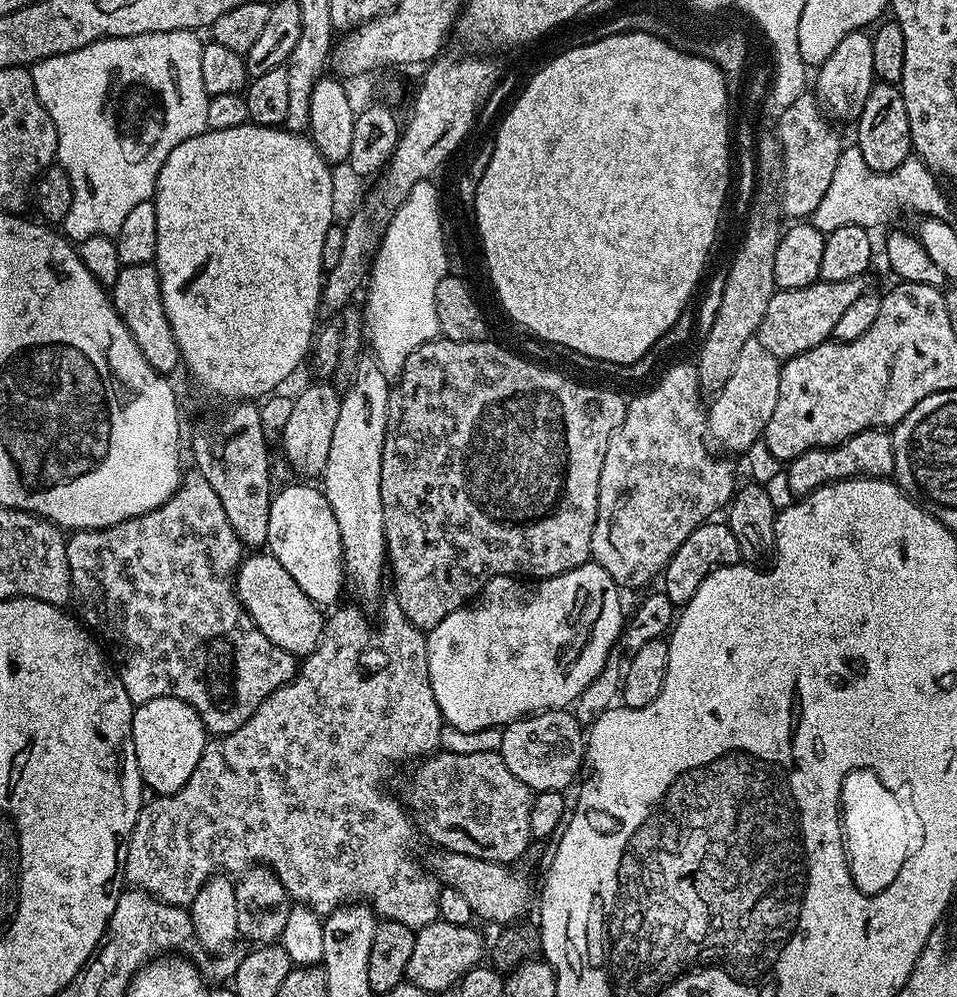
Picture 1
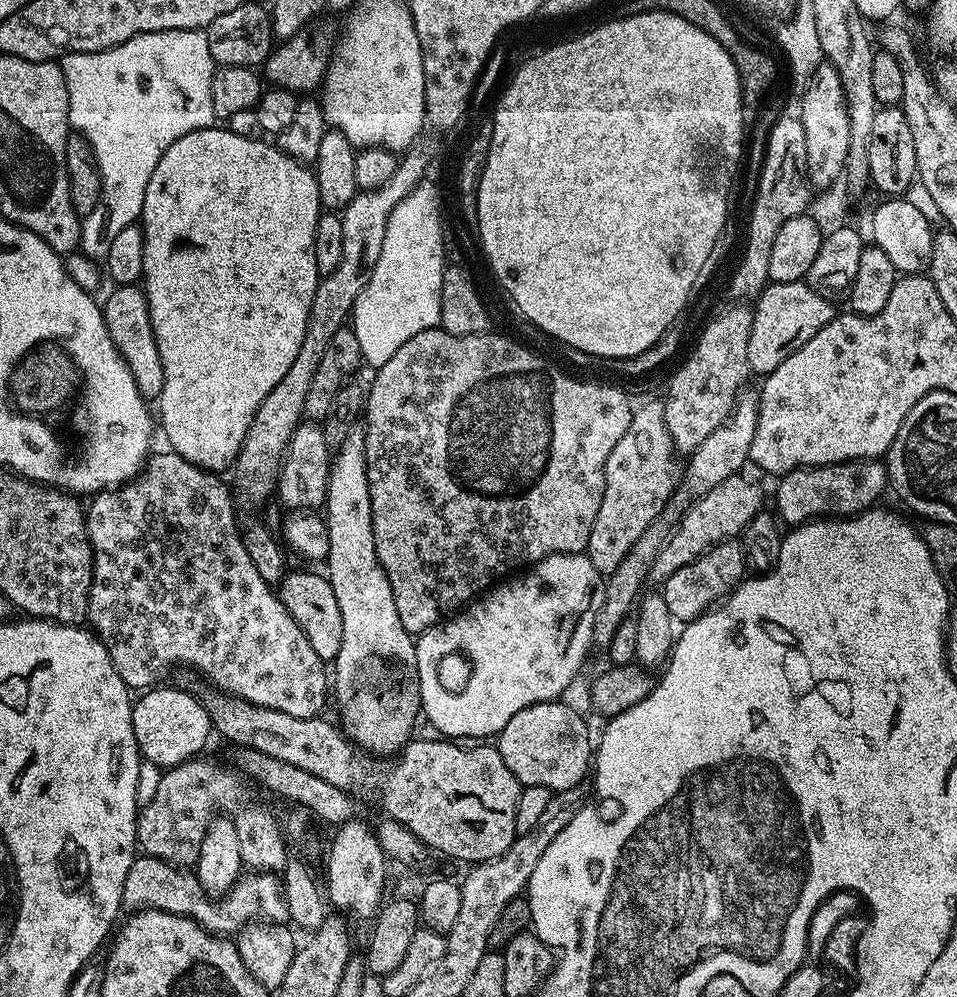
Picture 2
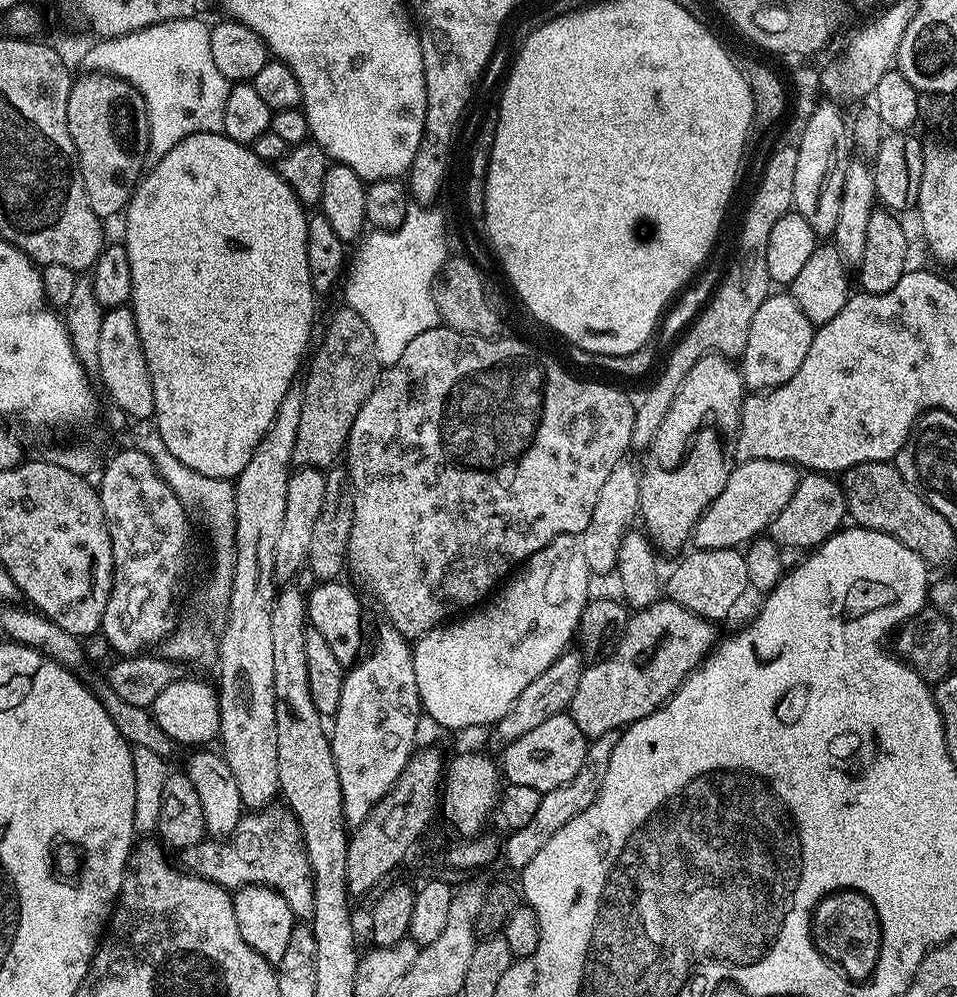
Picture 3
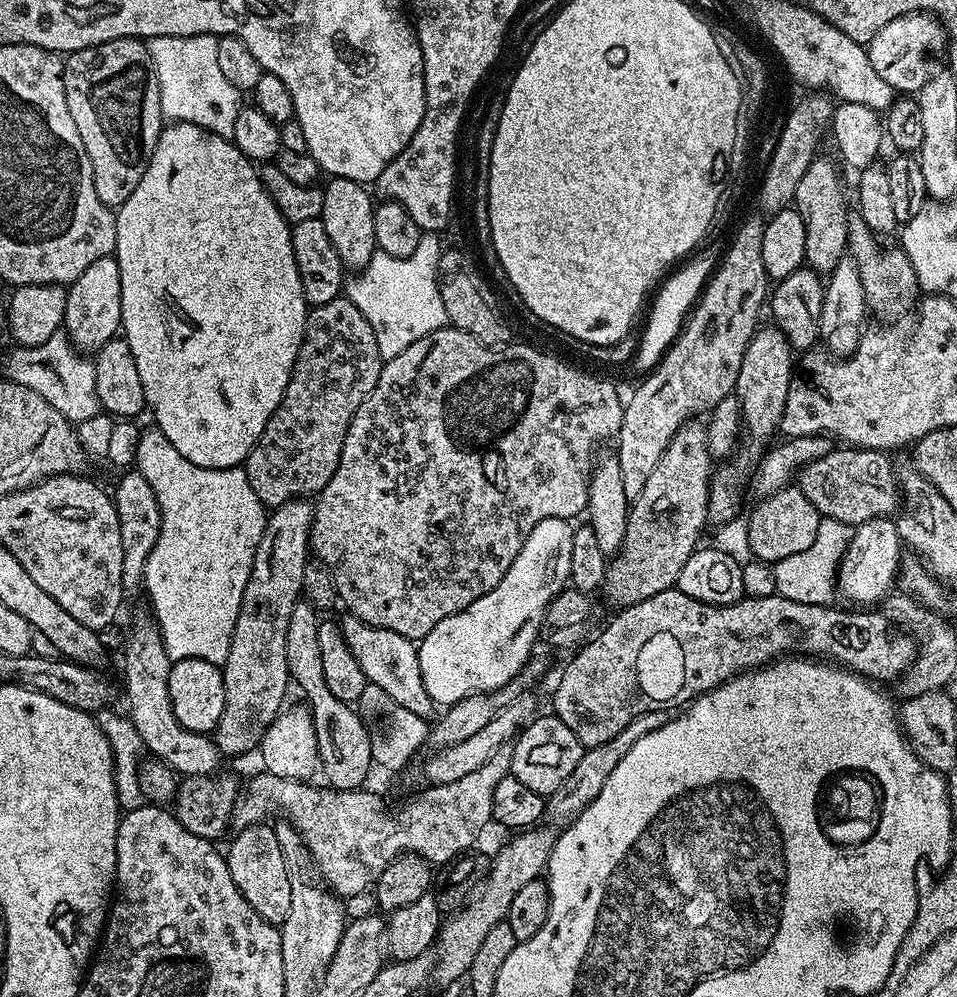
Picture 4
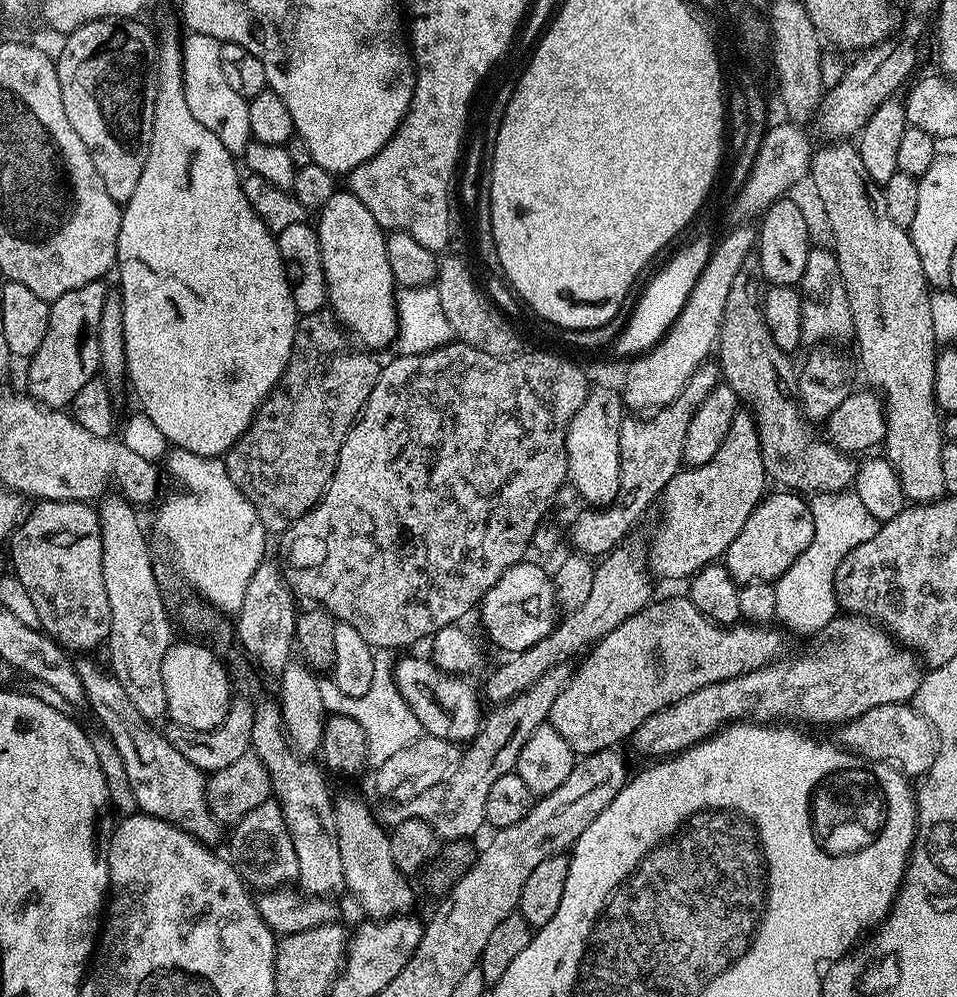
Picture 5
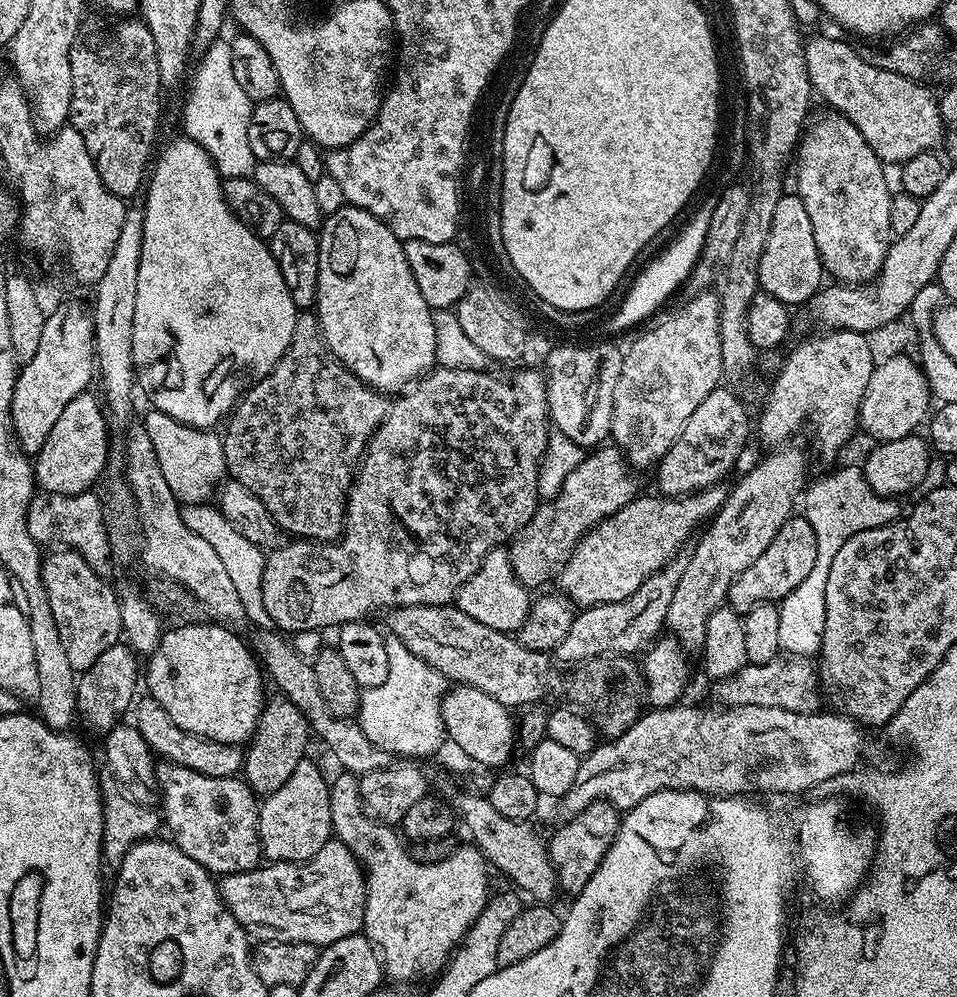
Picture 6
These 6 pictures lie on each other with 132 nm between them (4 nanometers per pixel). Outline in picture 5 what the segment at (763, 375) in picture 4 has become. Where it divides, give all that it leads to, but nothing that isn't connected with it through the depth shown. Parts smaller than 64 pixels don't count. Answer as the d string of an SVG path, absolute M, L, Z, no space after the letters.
M737 410L730 422L730 430L726 430L726 438L722 438L722 446L718 446L718 454L697 468L688 466L674 474L662 493L664 517L652 536L652 545L646 548L646 563L653 575L664 580L687 581L708 564L715 564L723 557L725 550L738 538L742 526L746 526L746 518L759 506L766 495L766 477L762 462L762 446L756 429L756 417L748 410Z

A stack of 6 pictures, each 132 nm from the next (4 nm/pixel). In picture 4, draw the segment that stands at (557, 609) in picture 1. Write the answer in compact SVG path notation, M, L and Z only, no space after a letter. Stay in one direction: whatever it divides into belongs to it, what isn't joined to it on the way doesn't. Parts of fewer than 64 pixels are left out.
M542 518L526 538L502 582L466 610L442 618L418 644L418 666L433 705L447 706L471 692L497 692L533 659L532 647L545 627L550 602L570 584L573 525L562 518Z

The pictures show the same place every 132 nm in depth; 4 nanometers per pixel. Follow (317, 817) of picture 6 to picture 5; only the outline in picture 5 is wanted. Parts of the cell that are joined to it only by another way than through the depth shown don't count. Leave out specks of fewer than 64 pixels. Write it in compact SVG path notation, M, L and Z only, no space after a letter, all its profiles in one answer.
M275 799L262 802L255 810L250 810L231 829L232 853L230 859L244 883L258 890L275 890L291 885L300 875L298 854L294 850L292 835L286 824L284 812Z

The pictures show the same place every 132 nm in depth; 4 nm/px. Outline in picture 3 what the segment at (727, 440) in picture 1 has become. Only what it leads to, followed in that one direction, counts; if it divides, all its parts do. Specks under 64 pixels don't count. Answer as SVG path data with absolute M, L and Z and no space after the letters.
M565 650L555 662L546 666L546 670L542 670L542 674L538 674L538 678L534 678L534 682L530 682L530 686L526 686L522 694L518 694L514 706L510 706L504 717L496 721L496 733L493 734L492 740L497 744L497 749L503 750L510 742L522 738L522 734L530 734L530 730L535 730L541 722L546 722L546 718L554 718L571 709L572 699L578 691L578 682L582 682L582 674L586 667L586 660L572 651Z

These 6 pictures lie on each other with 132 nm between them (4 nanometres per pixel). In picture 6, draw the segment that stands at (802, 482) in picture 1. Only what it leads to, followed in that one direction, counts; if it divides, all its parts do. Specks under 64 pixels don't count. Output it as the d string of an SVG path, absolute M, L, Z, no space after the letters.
M793 515L782 526L782 530L774 534L774 542L766 546L764 553L734 578L728 591L727 603L732 605L735 612L743 614L759 604L784 600L786 594L790 594L790 590L802 582L802 578L810 575L814 558L818 558L818 538L814 538L814 526L810 526L804 515Z

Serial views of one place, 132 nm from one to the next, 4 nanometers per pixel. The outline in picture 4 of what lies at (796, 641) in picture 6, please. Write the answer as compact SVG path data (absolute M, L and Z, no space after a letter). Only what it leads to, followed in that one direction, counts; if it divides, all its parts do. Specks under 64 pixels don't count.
M827 518L821 519L818 526L818 538L814 538L808 549L798 554L790 554L790 558L775 561L774 578L776 591L779 595L790 598L794 602L803 604L833 603L832 595L837 595L836 573L840 570L840 563L852 541L853 525Z

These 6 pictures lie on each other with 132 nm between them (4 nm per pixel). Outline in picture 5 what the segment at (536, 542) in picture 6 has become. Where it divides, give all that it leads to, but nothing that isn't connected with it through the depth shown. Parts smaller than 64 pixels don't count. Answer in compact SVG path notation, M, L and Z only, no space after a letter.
M706 362L688 379L688 385L674 398L674 402L667 404L665 408L655 409L654 414L645 415L641 418L636 414L628 414L624 417L624 425L620 428L620 489L618 498L603 510L584 510L576 520L572 528L572 544L577 553L589 558L600 558L620 547L625 543L628 531L640 520L640 515L651 506L652 503L661 499L664 488L674 478L674 474L681 471L684 464L684 447L686 446L686 429L690 426L690 418L702 402L706 402L706 394L714 390L716 385L721 383L720 369L715 363Z

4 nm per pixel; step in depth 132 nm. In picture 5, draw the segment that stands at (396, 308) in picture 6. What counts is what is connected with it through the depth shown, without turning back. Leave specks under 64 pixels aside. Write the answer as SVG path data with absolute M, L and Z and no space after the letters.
M338 190L330 198L330 202L326 202L324 208L319 209L318 216L320 216L320 224L315 225L316 233L320 239L320 249L322 250L322 266L326 274L326 286L328 287L328 304L336 317L340 319L340 323L348 329L349 333L365 349L377 350L376 348L384 348L393 343L396 334L396 297L398 295L398 285L394 274L390 270L390 258L386 258L386 232L381 228L378 222L374 222L374 214L370 214L370 210L366 210L366 206L362 206L362 202L358 202L358 198L352 192L347 190Z

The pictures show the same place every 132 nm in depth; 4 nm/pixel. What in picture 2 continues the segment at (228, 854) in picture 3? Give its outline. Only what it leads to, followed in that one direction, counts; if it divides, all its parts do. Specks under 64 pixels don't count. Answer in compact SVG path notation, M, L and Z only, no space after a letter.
M143 854L137 855L136 861L130 866L130 874L126 874L126 886L122 890L122 898L125 909L157 908L170 914L189 916L209 932L217 934L239 933L249 922L282 924L288 920L284 885L275 875L241 875L236 885L217 903L200 885L195 871L177 868L174 864Z

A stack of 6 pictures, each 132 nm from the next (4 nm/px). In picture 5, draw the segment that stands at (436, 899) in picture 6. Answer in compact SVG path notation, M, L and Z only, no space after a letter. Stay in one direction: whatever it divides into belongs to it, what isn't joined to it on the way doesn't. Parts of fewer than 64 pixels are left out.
M337 795L336 829L338 830L338 854L342 854L342 870L347 891L360 899L360 904L372 918L387 918L413 911L416 896L408 885L409 877L394 866L392 838L385 825L372 817L368 804L356 796Z

